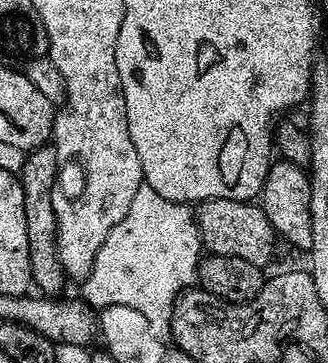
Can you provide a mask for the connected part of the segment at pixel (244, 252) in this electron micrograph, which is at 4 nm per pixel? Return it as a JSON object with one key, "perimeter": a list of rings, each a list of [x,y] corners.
{"perimeter":[[[209,198],[206,202],[196,203],[195,221],[202,247],[208,253],[239,256],[243,260],[251,260],[251,264],[256,266],[268,267],[269,257],[273,254],[275,231],[265,213],[261,211],[260,205],[252,201],[236,202],[226,198]]]}

